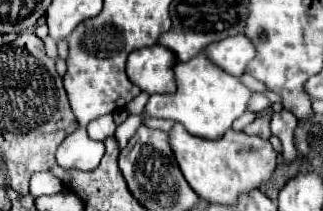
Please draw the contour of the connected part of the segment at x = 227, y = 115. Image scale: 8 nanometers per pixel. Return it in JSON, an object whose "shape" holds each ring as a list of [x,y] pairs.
{"shape":[[[198,53],[198,57],[192,57],[186,63],[174,65],[174,77],[176,77],[176,93],[172,95],[150,95],[148,105],[142,115],[130,115],[118,129],[116,139],[120,143],[120,149],[126,147],[128,139],[136,133],[136,129],[142,125],[144,117],[162,117],[178,121],[186,127],[188,133],[204,137],[204,139],[218,139],[222,137],[234,119],[238,119],[246,111],[246,103],[250,99],[250,89],[240,83],[238,77],[228,75],[218,65],[210,63],[210,59],[204,53]]]}

